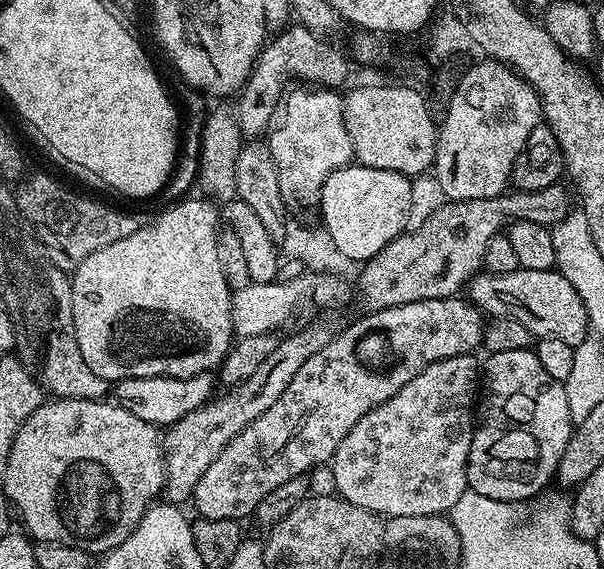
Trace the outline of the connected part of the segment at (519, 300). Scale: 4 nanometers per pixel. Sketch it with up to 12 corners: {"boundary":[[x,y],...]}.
{"boundary":[[555,269],[480,271],[465,293],[532,338],[576,346],[585,303]]}

